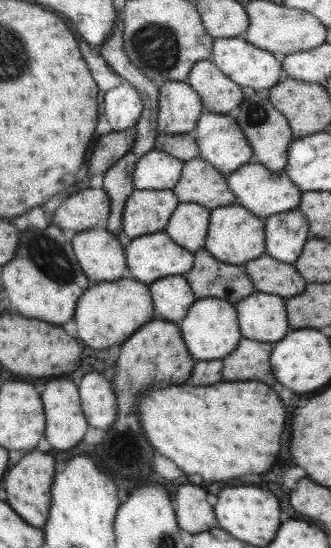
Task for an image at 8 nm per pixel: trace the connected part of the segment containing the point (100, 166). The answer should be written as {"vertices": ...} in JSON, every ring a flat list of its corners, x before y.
{"vertices":[[134,127,121,131,111,131,106,136,100,136,90,158,88,158,88,162,90,162,88,176,104,173,114,163,118,162,118,159,130,150,134,136,136,136]]}

